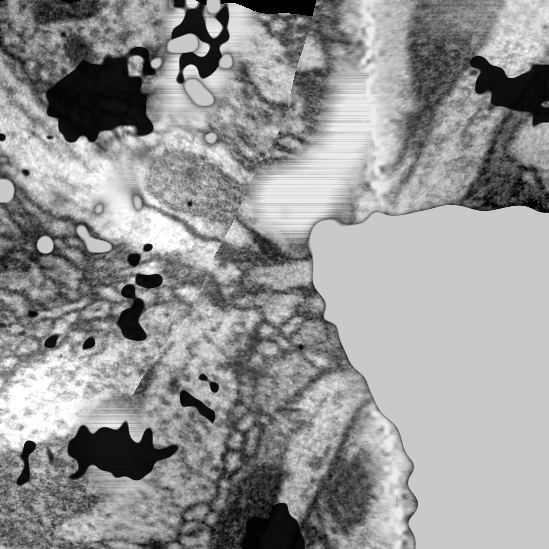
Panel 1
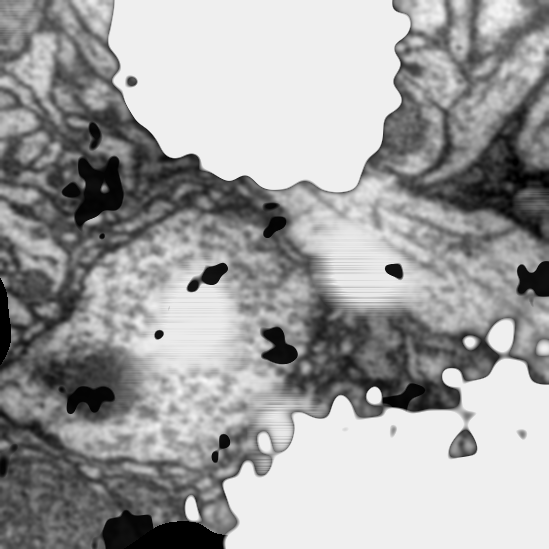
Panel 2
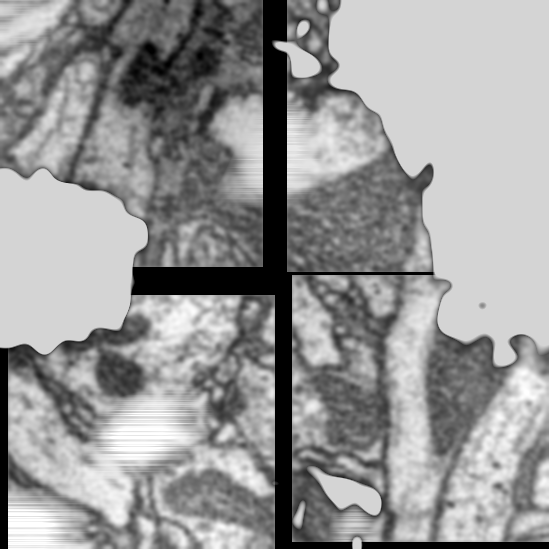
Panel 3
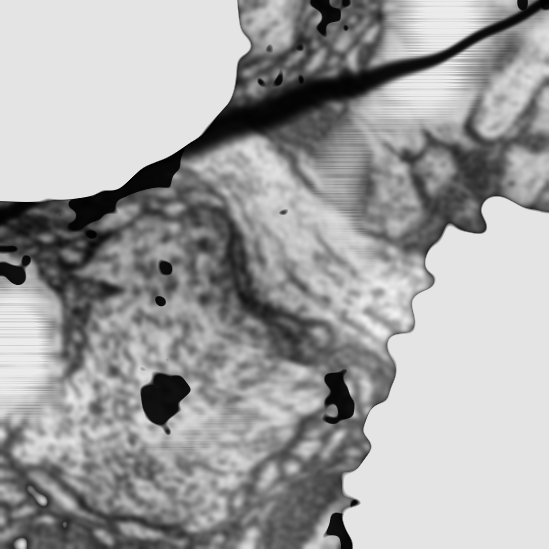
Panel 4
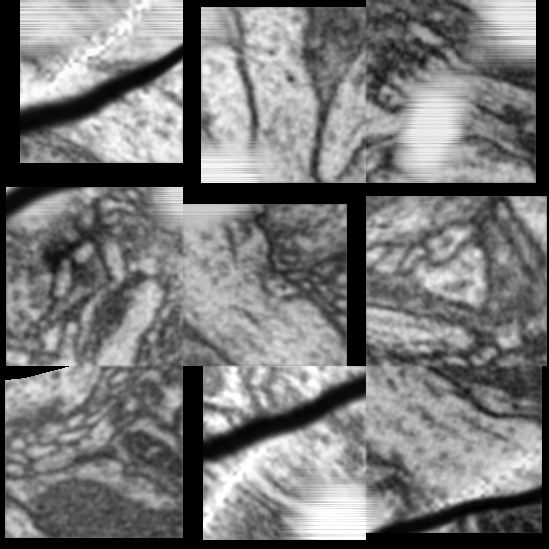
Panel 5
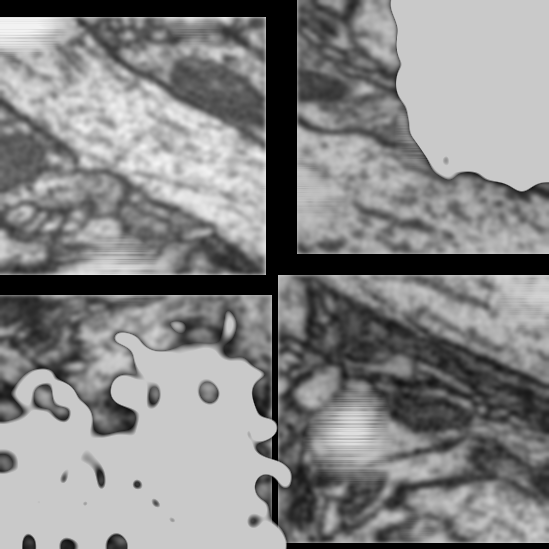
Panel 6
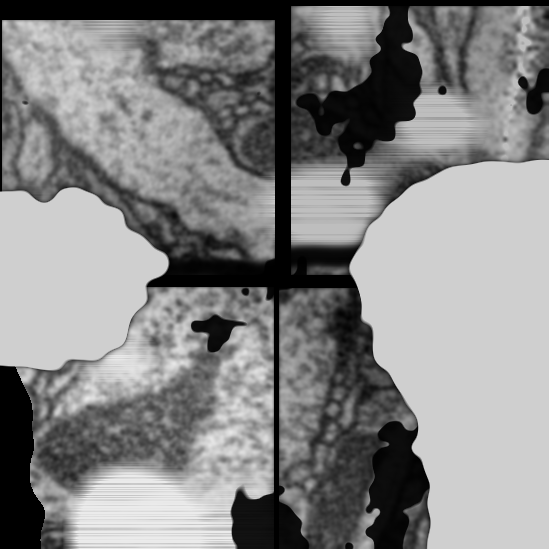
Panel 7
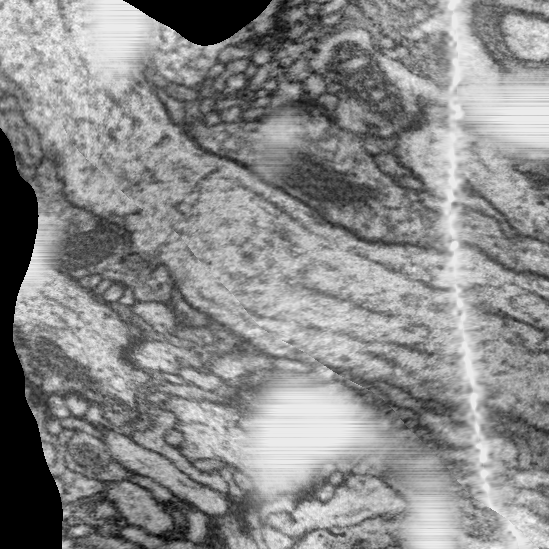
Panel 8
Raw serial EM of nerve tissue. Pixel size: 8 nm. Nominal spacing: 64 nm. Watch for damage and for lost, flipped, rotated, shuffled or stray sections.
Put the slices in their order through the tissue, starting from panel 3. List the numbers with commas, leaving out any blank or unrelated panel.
3, 1, 7, 2, 4, 5, 6, 8

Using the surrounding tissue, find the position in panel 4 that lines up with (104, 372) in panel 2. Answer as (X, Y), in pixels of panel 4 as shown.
(107, 431)

